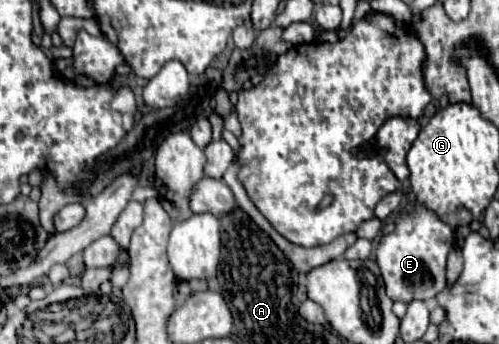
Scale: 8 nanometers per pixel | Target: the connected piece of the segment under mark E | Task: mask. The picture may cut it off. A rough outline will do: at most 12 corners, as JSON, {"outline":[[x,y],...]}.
{"outline":[[419,202],[381,238],[393,302],[433,300],[455,232]]}

